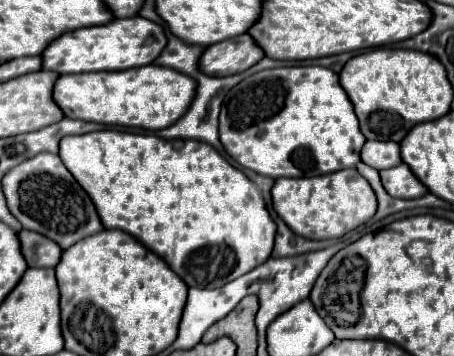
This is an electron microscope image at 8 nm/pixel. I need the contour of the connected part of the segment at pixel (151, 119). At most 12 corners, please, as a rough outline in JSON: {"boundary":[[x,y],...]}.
{"boundary":[[160,65],[60,75],[70,119],[160,131],[196,81]]}

